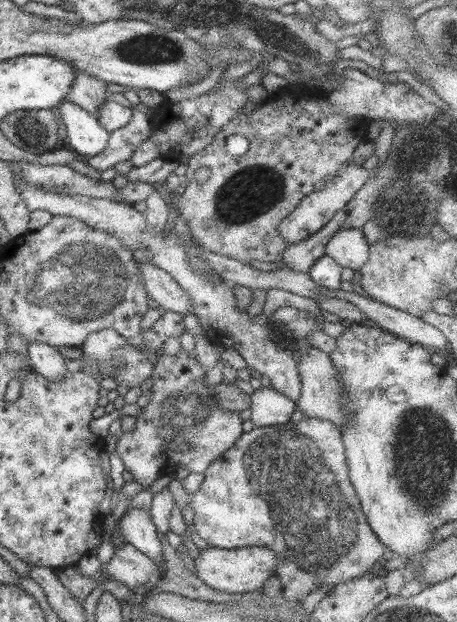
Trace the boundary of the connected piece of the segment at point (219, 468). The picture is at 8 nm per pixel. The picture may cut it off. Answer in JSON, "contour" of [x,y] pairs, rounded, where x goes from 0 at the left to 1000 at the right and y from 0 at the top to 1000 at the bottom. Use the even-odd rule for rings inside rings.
{"contour":[[[663,670],[661,675],[650,678],[632,677],[621,682],[554,686],[547,693],[532,695],[501,722],[462,741],[457,749],[449,752],[444,772],[429,789],[420,793],[405,789],[376,762],[374,773],[361,783],[374,789],[381,812],[392,820],[400,815],[418,817],[425,830],[416,854],[425,854],[440,867],[446,867],[455,879],[521,883],[532,878],[580,878],[602,889],[604,895],[613,900],[613,908],[600,916],[593,929],[580,932],[567,947],[567,955],[582,957],[591,963],[608,960],[611,963],[626,963],[626,966],[639,966],[641,963],[659,965],[659,961],[694,945],[694,942],[731,944],[753,937],[753,934],[783,931],[803,921],[812,921],[814,910],[838,894],[842,884],[838,875],[825,868],[825,862],[803,844],[788,818],[788,805],[764,773],[764,751],[755,738],[755,722],[751,709],[746,709],[746,696],[737,686],[716,675]]]}

